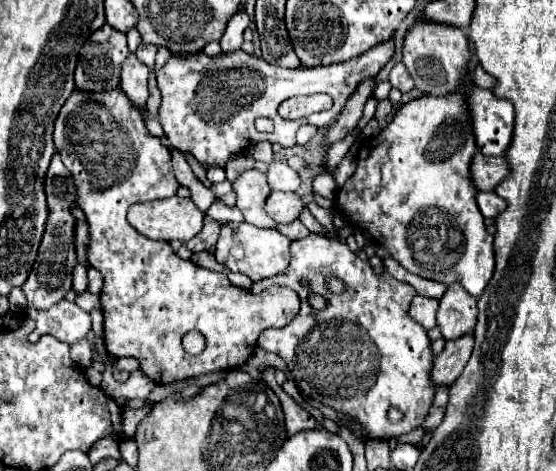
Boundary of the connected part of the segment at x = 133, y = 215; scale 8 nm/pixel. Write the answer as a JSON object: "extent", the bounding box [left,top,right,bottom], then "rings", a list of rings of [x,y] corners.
{"extent":[128,198,204,242],"rings":[[[166,198],[166,200],[154,200],[154,202],[142,202],[136,206],[128,208],[128,222],[146,238],[152,240],[178,240],[178,242],[188,242],[192,240],[204,224],[204,214],[194,206],[190,198]]]}

